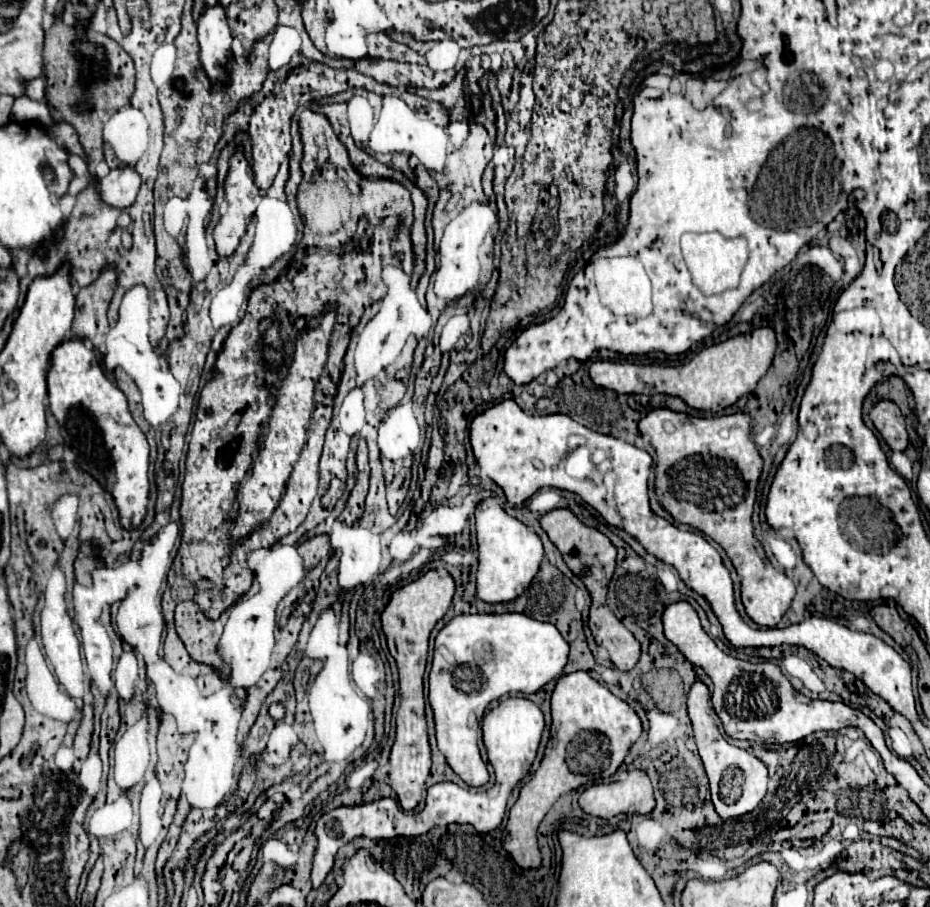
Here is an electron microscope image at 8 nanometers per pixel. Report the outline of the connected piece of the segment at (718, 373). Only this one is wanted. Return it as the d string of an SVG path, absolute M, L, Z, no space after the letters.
M760 327L752 335L738 335L724 343L702 349L690 363L678 367L664 365L634 365L614 361L594 361L590 365L590 377L596 385L612 389L616 393L668 393L682 397L690 407L702 411L722 411L734 405L742 395L756 389L760 377L772 365L776 351L776 337L770 327Z

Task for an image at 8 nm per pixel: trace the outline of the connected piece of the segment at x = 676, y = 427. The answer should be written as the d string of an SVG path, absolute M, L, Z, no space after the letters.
M656 409L656 411L648 413L648 415L640 421L638 427L640 427L640 433L648 433L648 435L650 435L650 441L652 441L656 453L658 453L658 461L656 461L656 463L658 463L658 467L656 467L656 495L658 495L660 503L664 505L664 509L670 511L670 515L672 515L676 521L700 529L704 535L712 537L716 543L720 543L720 545L724 547L724 551L726 551L728 557L732 559L732 563L734 563L738 575L742 577L742 603L744 603L744 607L746 607L746 613L750 615L750 619L752 619L756 625L762 625L762 627L776 627L776 625L780 623L780 619L784 617L784 613L788 611L788 607L790 607L790 603L792 603L792 599L794 599L794 595L796 595L796 587L794 587L794 583L792 583L782 571L774 569L774 565L768 561L768 557L766 557L766 561L764 561L764 555L766 555L766 553L764 553L760 541L756 541L756 537L754 537L752 511L754 511L754 503L756 503L756 487L758 487L758 479L760 479L760 475L762 475L762 463L764 463L764 461L762 461L762 457L760 457L760 453L758 453L754 441L750 439L750 433L752 433L750 415L746 415L746 413L734 413L734 415L722 415L722 417L708 417L708 419L706 419L706 417L692 417L692 415L688 415L688 413L676 413L676 411L672 411L672 409Z

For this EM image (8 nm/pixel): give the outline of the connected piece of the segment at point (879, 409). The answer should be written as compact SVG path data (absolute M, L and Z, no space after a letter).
M886 399L876 403L874 409L870 411L870 419L892 451L904 451L908 447L908 431L904 415L900 413L896 403Z

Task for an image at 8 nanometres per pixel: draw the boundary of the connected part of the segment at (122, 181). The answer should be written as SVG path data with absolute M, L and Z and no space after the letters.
M132 167L112 169L104 179L100 179L100 195L112 207L130 207L136 201L138 189L142 185L140 175Z

